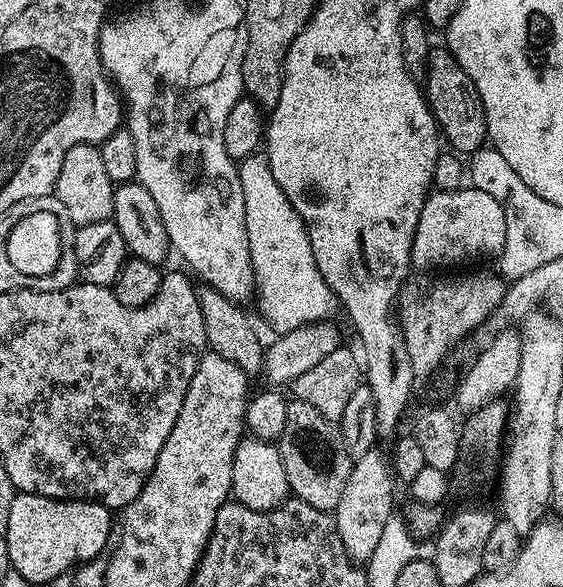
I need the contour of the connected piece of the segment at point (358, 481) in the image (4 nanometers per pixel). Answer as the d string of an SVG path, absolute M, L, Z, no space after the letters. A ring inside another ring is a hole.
M372 450L354 457L349 474L349 482L345 482L345 491L341 493L341 502L337 502L335 525L337 534L341 534L341 542L345 550L356 562L365 562L377 550L377 542L381 539L381 530L385 530L385 522L396 511L395 487L391 466L386 455L379 450Z

